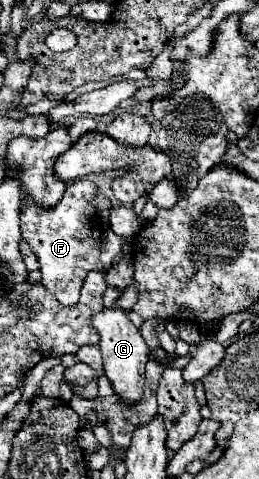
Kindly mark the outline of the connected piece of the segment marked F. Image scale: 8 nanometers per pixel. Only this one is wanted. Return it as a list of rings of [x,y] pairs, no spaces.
[[[80,178],[66,186],[64,198],[58,202],[56,208],[44,210],[32,202],[24,202],[24,208],[20,212],[22,240],[38,256],[42,272],[40,282],[62,306],[76,306],[86,274],[92,270],[102,270],[102,226],[100,222],[94,222],[96,210],[90,204],[94,196],[96,184],[92,184],[86,178]]]

